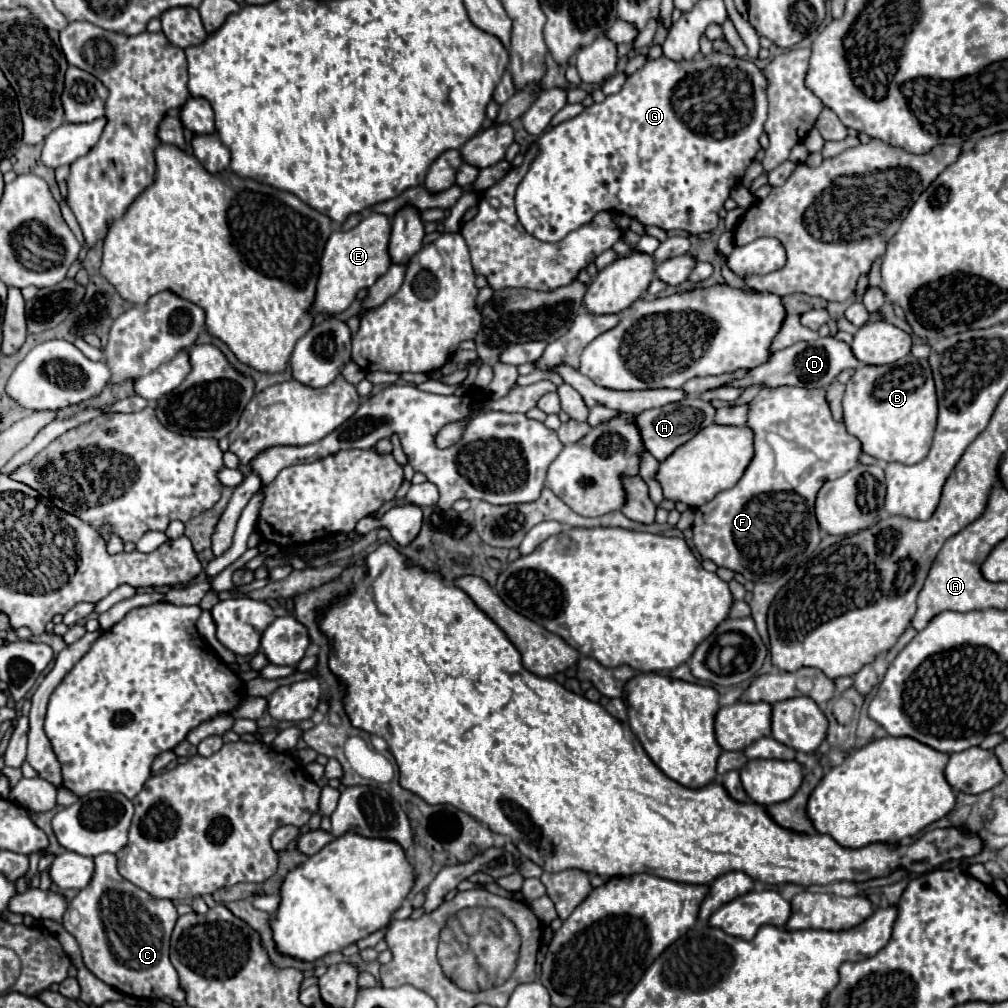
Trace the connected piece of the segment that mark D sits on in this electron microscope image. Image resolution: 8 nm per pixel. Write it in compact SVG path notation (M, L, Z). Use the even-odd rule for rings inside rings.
M818 338L812 342L796 342L784 350L776 350L766 364L760 364L758 368L750 370L744 378L736 378L732 382L726 382L724 386L730 388L750 388L750 386L762 386L762 388L780 388L780 386L798 386L798 388L826 388L836 380L836 376L844 368L856 368L858 360L854 360L854 354L850 352L850 346L844 342L838 342L836 338Z

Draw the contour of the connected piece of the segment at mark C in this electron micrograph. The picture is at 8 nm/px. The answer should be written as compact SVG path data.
M114 854L96 856L94 864L96 864L96 870L94 870L92 882L74 896L74 900L70 902L70 908L66 910L66 916L62 918L62 926L80 944L84 966L104 984L112 986L118 992L124 992L124 996L132 996L138 1000L170 998L180 1004L186 1002L186 990L180 986L178 972L170 962L170 934L178 920L174 902L158 900L158 898L150 896L148 892L144 892L142 888L130 884L126 878L122 878L116 868Z

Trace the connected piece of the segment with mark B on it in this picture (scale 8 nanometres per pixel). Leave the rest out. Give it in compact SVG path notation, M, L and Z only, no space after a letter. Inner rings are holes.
M906 356L886 368L860 366L846 382L844 424L862 444L862 452L876 460L918 464L926 458L936 428L936 390L928 360Z

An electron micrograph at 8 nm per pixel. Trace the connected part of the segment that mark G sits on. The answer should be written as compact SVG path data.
M712 52L708 56L694 56L692 60L686 62L674 62L666 56L660 56L656 60L648 60L640 70L628 76L624 88L618 94L606 96L602 104L592 104L590 108L584 108L582 114L560 122L558 126L552 126L548 132L538 136L534 142L540 146L540 154L534 158L530 164L530 170L526 172L524 180L518 184L516 190L516 212L518 218L528 234L532 234L538 240L544 242L558 242L572 230L588 224L598 212L608 210L608 212L618 212L626 214L630 218L636 218L642 224L658 226L662 230L686 230L692 236L698 236L702 232L712 232L718 226L718 210L724 206L724 200L730 196L730 190L742 180L746 168L754 160L756 152L760 150L758 138L764 132L764 122L766 122L766 112L768 112L768 100L766 100L766 78L762 70L746 58L736 58L724 52Z

